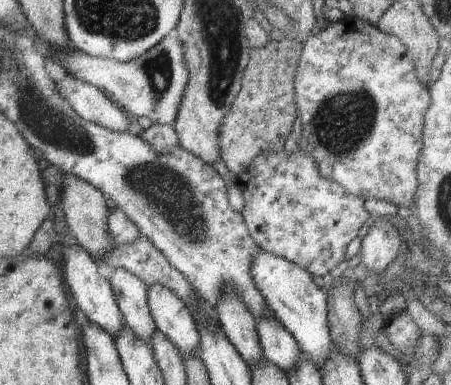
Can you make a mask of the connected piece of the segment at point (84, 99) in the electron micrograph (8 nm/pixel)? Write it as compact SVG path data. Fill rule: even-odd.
M68 74L61 78L60 82L55 83L55 90L59 93L59 97L63 97L71 108L86 121L100 124L112 131L129 132L127 128L129 128L132 118L96 86Z

